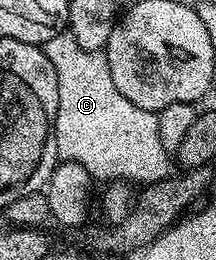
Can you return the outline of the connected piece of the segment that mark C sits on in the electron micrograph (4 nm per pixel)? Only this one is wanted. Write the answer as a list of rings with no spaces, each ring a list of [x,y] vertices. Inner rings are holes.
[[[70,33],[53,37],[42,44],[42,48],[49,61],[53,61],[57,73],[59,104],[55,144],[59,159],[79,162],[95,181],[130,181],[135,185],[146,185],[168,178],[172,174],[173,159],[165,145],[161,145],[157,114],[133,105],[133,101],[113,85],[106,54],[81,49]]]

